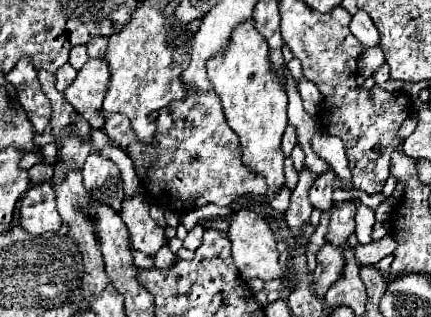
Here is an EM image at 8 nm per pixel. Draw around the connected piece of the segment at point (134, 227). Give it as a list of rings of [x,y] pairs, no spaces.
[[[133,196],[131,200],[123,202],[121,218],[131,234],[131,246],[147,256],[155,256],[161,246],[167,244],[165,228],[161,228],[149,216],[149,200],[143,196]]]

